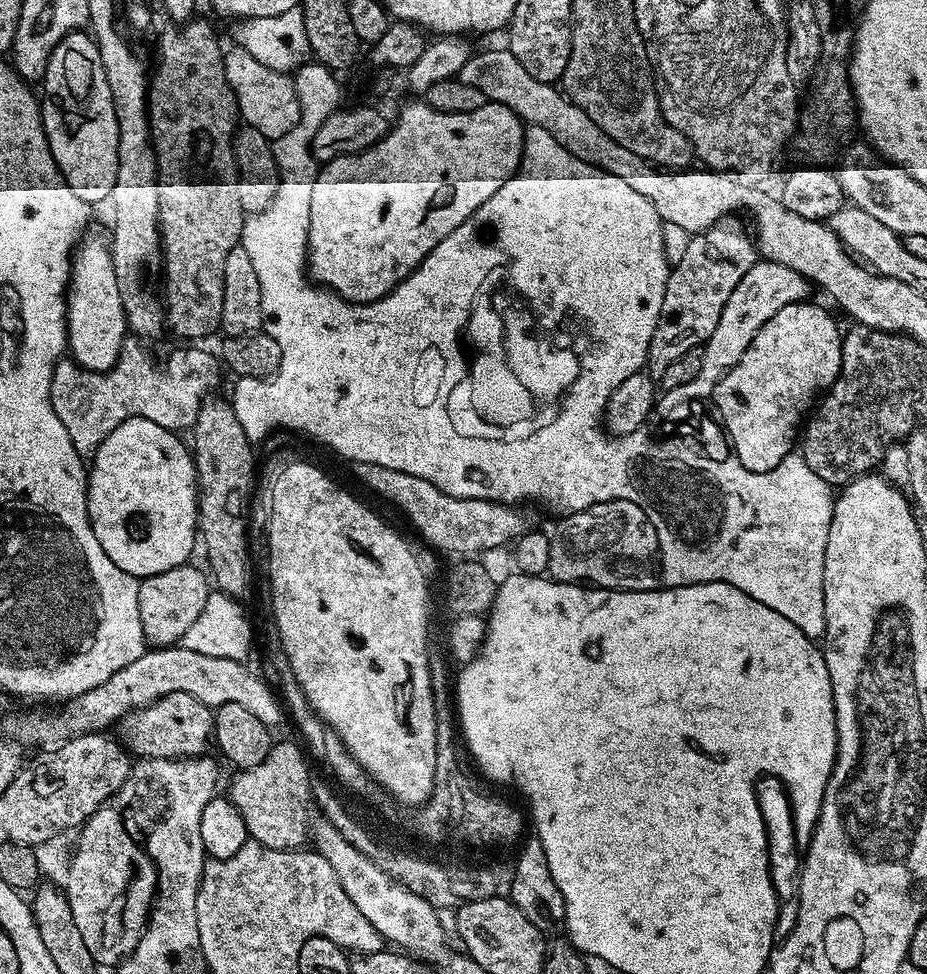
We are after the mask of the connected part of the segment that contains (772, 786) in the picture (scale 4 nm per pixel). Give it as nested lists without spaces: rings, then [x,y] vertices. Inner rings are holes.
[[[771,772],[761,774],[757,780],[753,781],[753,784],[752,796],[758,802],[758,810],[762,816],[764,829],[768,832],[768,877],[776,899],[780,901],[778,920],[781,925],[791,925],[798,914],[796,901],[800,887],[800,865],[802,863],[802,856],[798,851],[796,827],[792,817],[792,804],[788,801],[788,791],[784,788],[783,782]]]

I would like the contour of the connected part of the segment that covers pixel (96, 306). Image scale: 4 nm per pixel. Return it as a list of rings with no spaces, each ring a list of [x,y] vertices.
[[[88,230],[80,237],[80,242],[76,245],[76,250],[72,258],[72,275],[70,277],[70,285],[66,299],[68,301],[67,351],[70,353],[71,359],[75,360],[76,363],[91,372],[109,372],[118,362],[118,354],[122,350],[122,346],[124,345],[126,337],[129,335],[130,329],[128,326],[128,319],[124,313],[124,307],[122,306],[122,294],[118,294],[118,278],[114,278],[114,262],[112,261],[112,250],[110,247],[110,240],[107,235],[95,236],[95,234],[92,233],[92,230]]]

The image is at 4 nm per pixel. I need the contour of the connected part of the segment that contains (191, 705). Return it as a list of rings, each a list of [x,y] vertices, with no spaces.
[[[170,693],[158,698],[152,704],[129,713],[118,721],[118,739],[129,753],[136,758],[150,756],[183,760],[203,756],[213,743],[211,707],[204,705],[193,694]]]

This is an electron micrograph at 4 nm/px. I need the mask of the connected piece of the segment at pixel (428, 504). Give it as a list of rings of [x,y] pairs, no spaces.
[[[357,464],[356,476],[372,492],[377,492],[384,500],[389,500],[414,527],[428,544],[441,548],[444,552],[464,552],[460,554],[480,554],[491,548],[500,548],[504,543],[514,542],[529,531],[528,520],[511,504],[497,504],[495,500],[471,500],[458,498],[438,490],[426,478],[414,478],[402,470],[390,470],[390,466]]]

